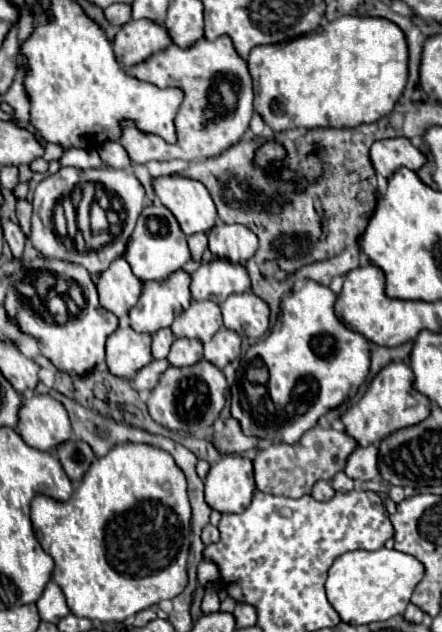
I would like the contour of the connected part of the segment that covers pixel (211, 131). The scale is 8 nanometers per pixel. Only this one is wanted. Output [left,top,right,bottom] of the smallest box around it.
[121,35,253,163]

